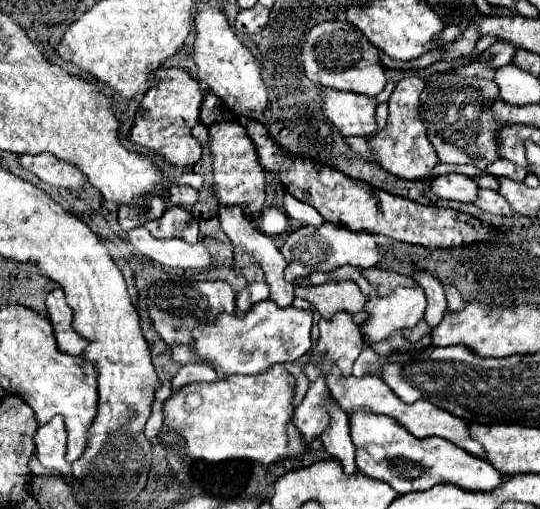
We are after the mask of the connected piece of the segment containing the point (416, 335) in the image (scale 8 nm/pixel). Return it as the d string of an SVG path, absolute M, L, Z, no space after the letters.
M420 320L414 328L408 328L402 332L402 336L408 340L408 342L418 342L426 332L432 332L432 328L426 324L426 320Z

